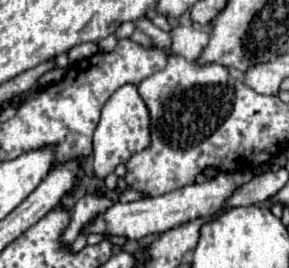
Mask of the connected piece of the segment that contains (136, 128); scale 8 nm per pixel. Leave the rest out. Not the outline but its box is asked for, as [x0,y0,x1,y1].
[94,83,150,179]

